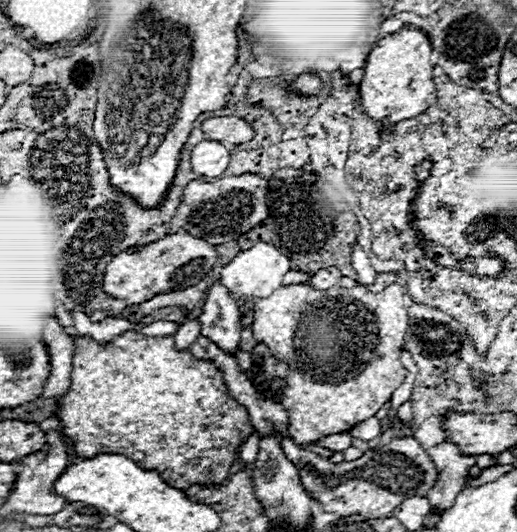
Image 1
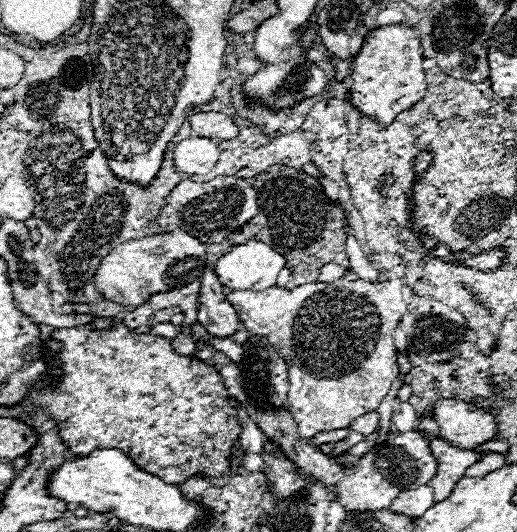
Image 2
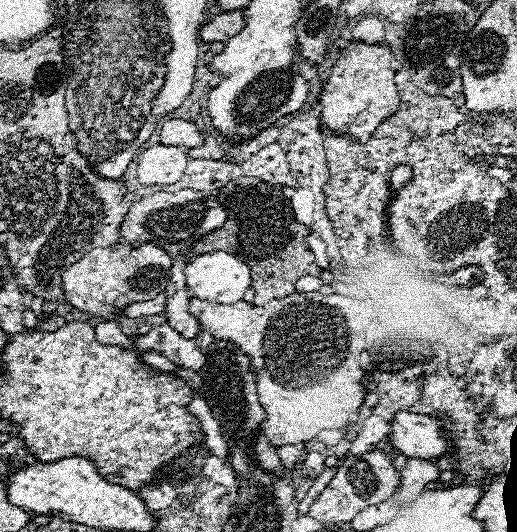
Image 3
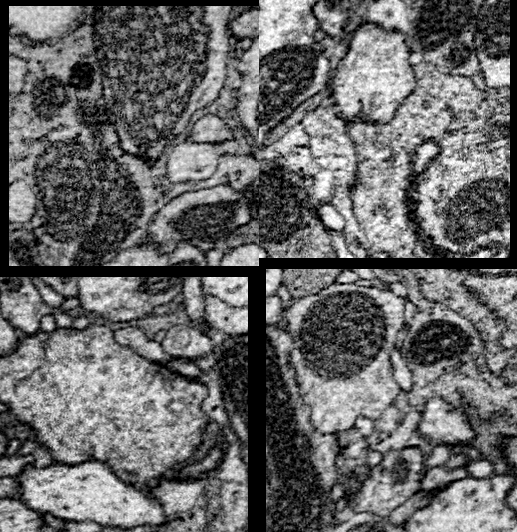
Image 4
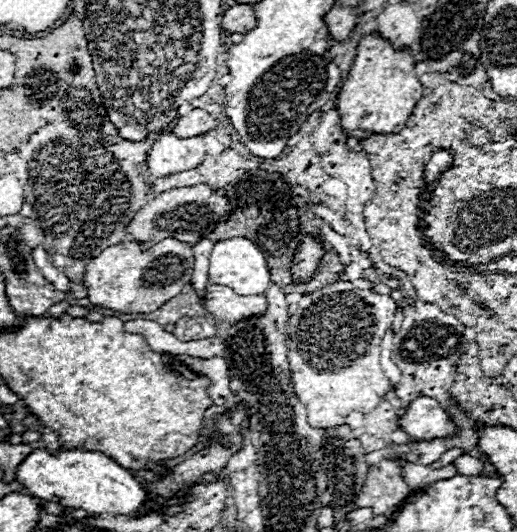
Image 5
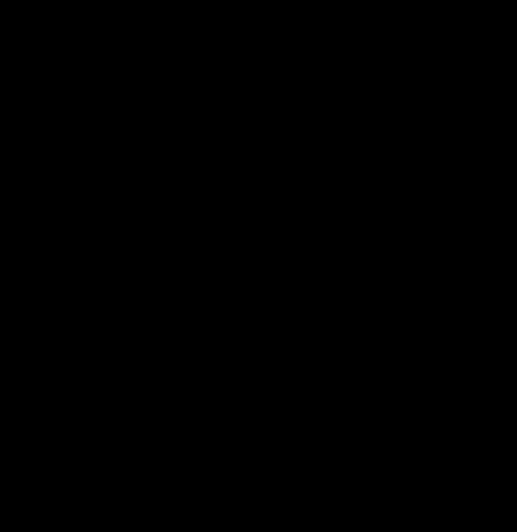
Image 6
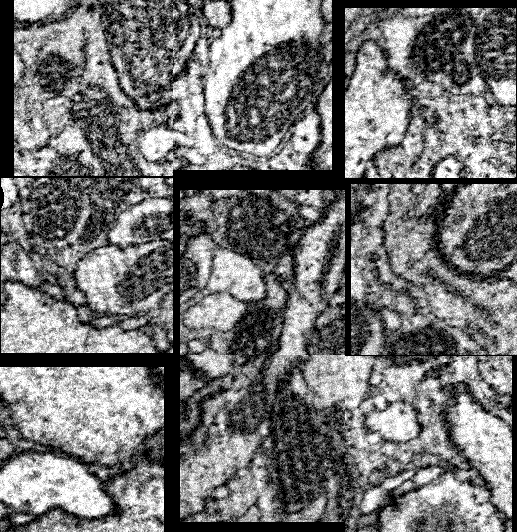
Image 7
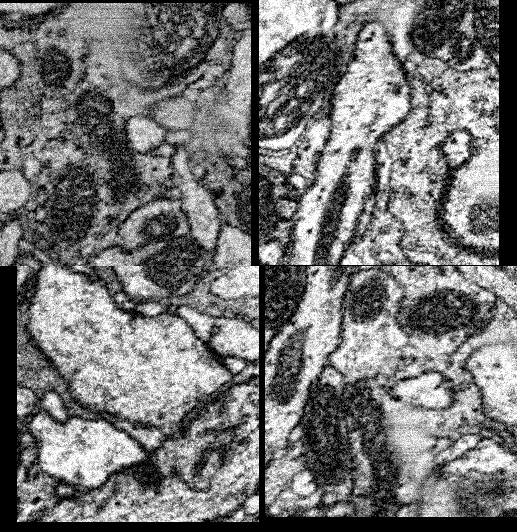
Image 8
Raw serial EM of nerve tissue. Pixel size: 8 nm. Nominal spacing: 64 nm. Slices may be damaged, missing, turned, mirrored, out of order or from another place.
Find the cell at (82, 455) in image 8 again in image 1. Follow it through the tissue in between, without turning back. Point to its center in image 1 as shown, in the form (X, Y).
(113, 484)

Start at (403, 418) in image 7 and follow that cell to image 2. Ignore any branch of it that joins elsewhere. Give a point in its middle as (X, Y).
(461, 424)

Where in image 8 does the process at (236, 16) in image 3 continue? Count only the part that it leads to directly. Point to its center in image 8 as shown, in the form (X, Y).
(236, 13)

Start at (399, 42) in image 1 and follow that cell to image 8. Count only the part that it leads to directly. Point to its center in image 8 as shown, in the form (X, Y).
(222, 458)

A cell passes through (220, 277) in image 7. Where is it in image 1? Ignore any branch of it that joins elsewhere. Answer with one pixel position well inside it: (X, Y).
(257, 273)

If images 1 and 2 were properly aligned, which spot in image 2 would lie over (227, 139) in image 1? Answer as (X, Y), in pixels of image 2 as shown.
(221, 136)

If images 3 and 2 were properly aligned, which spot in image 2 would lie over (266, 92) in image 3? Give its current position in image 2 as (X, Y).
(292, 81)

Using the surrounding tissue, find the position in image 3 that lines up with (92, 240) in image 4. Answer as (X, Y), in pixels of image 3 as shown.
(55, 241)

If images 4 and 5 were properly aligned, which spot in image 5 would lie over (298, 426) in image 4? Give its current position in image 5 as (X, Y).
(291, 424)

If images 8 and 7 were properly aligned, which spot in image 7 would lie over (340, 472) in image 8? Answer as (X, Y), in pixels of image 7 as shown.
(309, 489)

